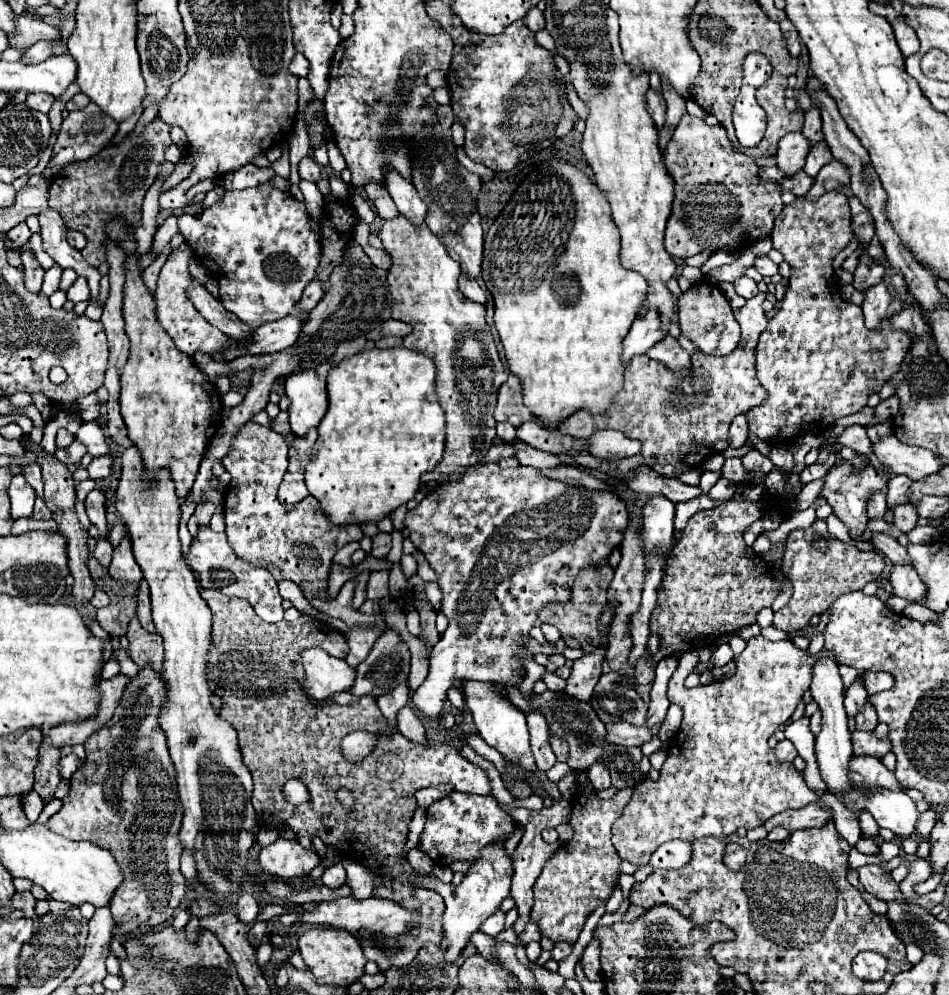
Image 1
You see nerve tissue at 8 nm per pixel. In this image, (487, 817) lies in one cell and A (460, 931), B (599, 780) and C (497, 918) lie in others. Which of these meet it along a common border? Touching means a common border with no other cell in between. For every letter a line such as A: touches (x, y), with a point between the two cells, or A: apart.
A: touches (486, 847)
B: apart
C: apart

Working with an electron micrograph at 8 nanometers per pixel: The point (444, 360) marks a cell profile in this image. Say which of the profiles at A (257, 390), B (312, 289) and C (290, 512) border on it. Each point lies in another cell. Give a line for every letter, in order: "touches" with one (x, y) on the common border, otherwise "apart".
A: touches (389, 293)
B: apart
C: apart

